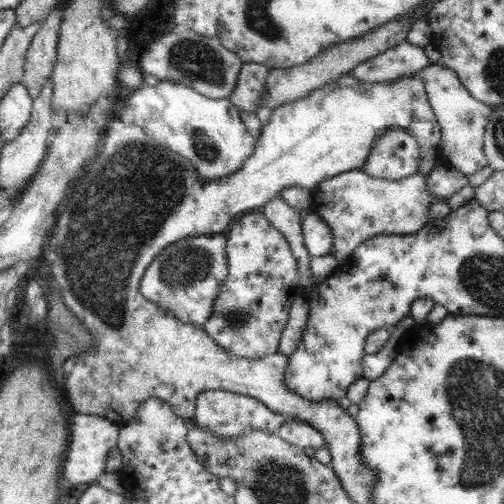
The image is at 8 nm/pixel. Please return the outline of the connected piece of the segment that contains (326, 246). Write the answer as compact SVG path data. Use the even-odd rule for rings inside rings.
M305 213L301 218L302 234L305 247L312 257L328 255L334 246L332 229L324 220L314 213Z

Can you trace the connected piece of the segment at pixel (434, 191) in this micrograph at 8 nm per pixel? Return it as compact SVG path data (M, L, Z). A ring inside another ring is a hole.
M448 165L436 166L425 183L435 200L447 201L454 193L469 185L469 178Z

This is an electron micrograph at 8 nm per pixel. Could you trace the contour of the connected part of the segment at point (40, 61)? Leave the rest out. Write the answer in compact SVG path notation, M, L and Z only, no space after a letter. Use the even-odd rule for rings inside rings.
M54 10L43 21L42 28L38 29L36 36L31 40L26 52L24 85L30 93L30 98L35 99L40 95L44 83L51 77L57 61L57 44L62 13Z

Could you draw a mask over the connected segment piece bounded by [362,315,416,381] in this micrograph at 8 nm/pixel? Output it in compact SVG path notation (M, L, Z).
M406 315L404 320L398 324L400 328L394 327L390 331L389 340L385 346L374 354L365 354L362 357L362 370L363 377L368 378L371 381L380 378L386 368L392 363L392 359L398 353L398 347L400 347L401 339L405 335L408 335L408 328L415 328L414 319L410 315Z

